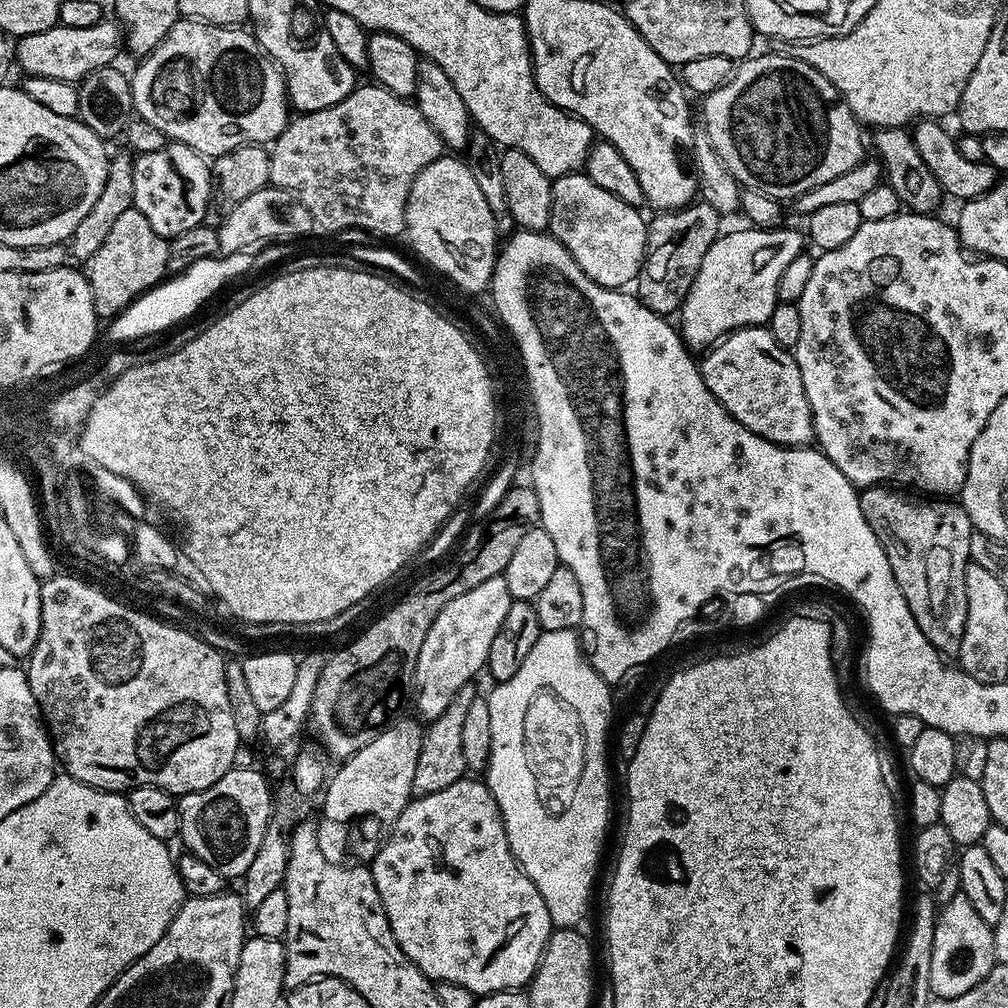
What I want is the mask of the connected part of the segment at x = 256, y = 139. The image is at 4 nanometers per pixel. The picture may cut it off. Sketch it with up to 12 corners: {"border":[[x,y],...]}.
{"border":[[181,18],[132,106],[215,158],[271,145],[284,73],[251,31]]}

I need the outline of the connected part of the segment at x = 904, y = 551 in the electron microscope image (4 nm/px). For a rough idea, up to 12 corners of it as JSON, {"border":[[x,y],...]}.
{"border":[[860,492],[918,630],[955,657],[972,523],[948,498]]}

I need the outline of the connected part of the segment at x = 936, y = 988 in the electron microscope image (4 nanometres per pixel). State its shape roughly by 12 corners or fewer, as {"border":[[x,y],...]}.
{"border":[[958,895],[939,909],[930,986],[949,1000],[997,963],[993,925]]}

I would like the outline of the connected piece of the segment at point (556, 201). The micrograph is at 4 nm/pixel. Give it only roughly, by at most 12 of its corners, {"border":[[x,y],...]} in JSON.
{"border":[[580,172],[552,180],[547,231],[602,288],[636,280],[645,217]]}

